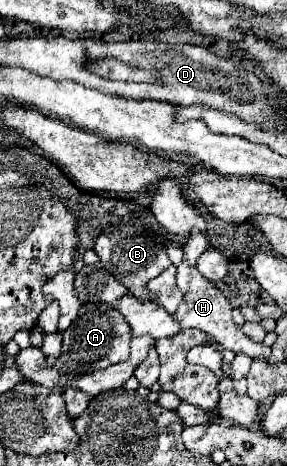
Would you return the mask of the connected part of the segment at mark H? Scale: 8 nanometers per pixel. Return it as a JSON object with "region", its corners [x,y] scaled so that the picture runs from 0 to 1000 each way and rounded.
{"region":[[[686,498],[666,502],[659,519],[638,528],[645,549],[638,549],[631,571],[617,575],[617,618],[638,631],[638,644],[624,648],[617,665],[603,670],[603,687],[617,687],[617,695],[631,704],[693,704],[693,708],[735,717],[770,747],[791,747],[791,751],[812,751],[812,755],[847,755],[875,768],[923,768],[930,773],[944,751],[916,738],[889,738],[840,708],[826,708],[826,695],[805,682],[812,661],[805,661],[798,644],[777,635],[777,627],[749,609],[735,609],[714,592],[700,592],[686,584],[686,554],[714,536],[721,536],[721,511],[707,502],[686,502]]]}

